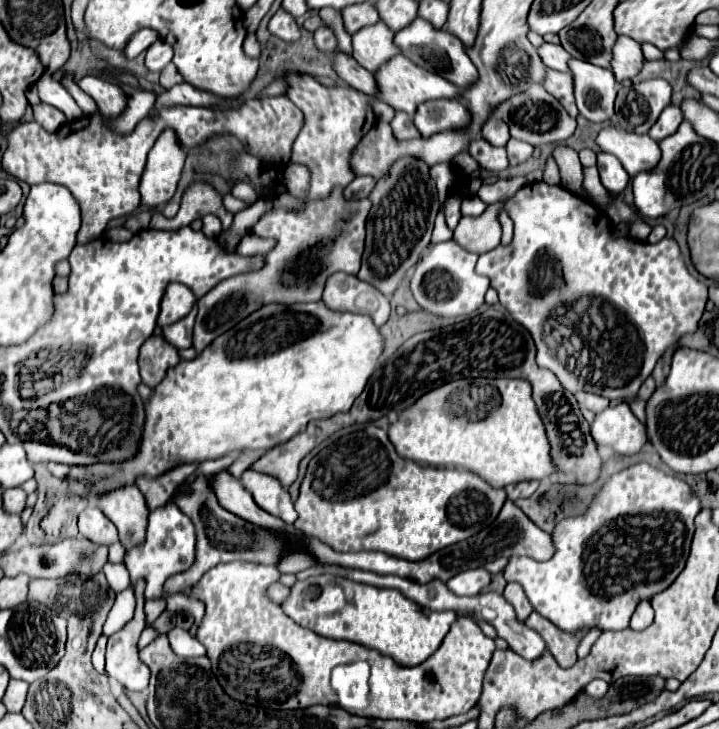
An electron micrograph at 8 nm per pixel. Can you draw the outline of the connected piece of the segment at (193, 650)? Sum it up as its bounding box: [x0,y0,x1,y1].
[169,626,205,656]

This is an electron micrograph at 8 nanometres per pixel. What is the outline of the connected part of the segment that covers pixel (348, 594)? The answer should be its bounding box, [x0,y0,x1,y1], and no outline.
[281,574,457,666]

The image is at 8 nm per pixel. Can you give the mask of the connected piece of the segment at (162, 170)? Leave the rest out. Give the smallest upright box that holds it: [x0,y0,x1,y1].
[141,130,185,208]

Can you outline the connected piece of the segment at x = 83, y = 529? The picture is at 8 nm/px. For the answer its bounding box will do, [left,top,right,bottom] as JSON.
[79,506,117,546]

